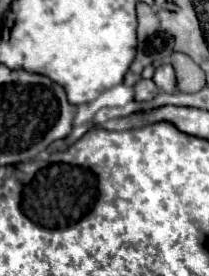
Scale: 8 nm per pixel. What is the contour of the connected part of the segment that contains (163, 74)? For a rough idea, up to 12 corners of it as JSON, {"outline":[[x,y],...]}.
{"outline":[[171,64],[155,70],[153,82],[165,92],[177,92]]}

